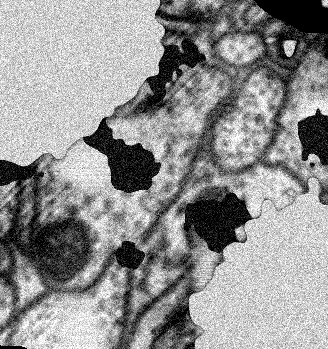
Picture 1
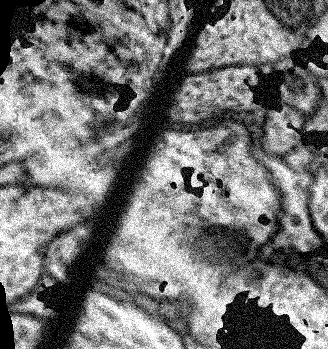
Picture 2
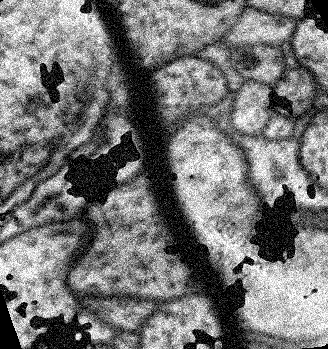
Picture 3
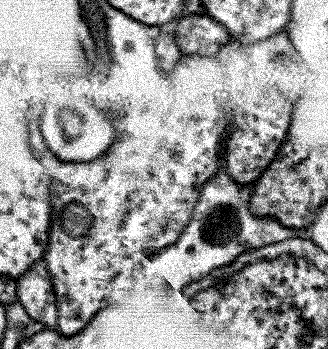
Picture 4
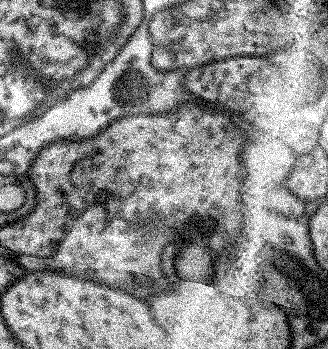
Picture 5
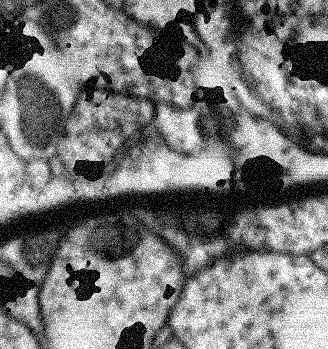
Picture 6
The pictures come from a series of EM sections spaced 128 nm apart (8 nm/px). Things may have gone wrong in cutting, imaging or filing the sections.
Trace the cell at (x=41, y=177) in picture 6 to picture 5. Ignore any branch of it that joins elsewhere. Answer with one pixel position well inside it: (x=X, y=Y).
(x=301, y=138)

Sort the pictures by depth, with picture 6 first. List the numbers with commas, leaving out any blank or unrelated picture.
6, 5, 4, 3, 2, 1

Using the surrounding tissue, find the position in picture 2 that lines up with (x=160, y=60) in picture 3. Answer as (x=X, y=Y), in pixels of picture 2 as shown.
(x=223, y=58)

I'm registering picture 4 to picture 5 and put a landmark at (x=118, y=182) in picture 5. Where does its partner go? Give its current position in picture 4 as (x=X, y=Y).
(x=129, y=219)

